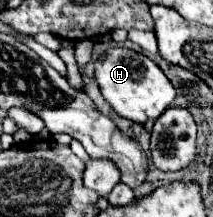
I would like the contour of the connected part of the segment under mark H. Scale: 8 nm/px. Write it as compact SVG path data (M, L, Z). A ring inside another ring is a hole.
M109 49L97 63L95 63L95 77L101 87L105 101L111 109L133 123L143 125L145 121L155 121L167 107L171 107L175 99L175 87L165 77L165 73L145 55L135 53L131 49Z

